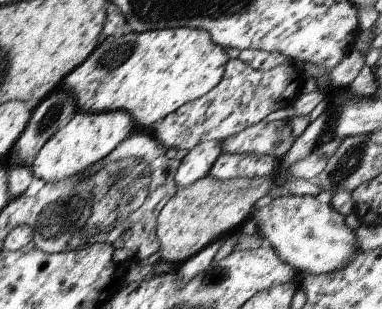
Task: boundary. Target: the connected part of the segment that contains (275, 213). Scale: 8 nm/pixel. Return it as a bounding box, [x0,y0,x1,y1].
[252,195,360,274]

